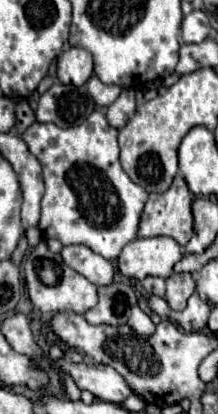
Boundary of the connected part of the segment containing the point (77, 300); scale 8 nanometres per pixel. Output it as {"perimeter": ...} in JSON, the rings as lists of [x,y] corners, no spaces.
{"perimeter":[[[41,242],[37,248],[33,248],[25,256],[25,282],[27,282],[29,300],[41,312],[75,312],[75,314],[83,314],[85,310],[89,310],[97,304],[97,286],[91,284],[85,276],[81,276],[73,268],[65,266],[63,258],[59,254],[49,252],[45,242]]]}

